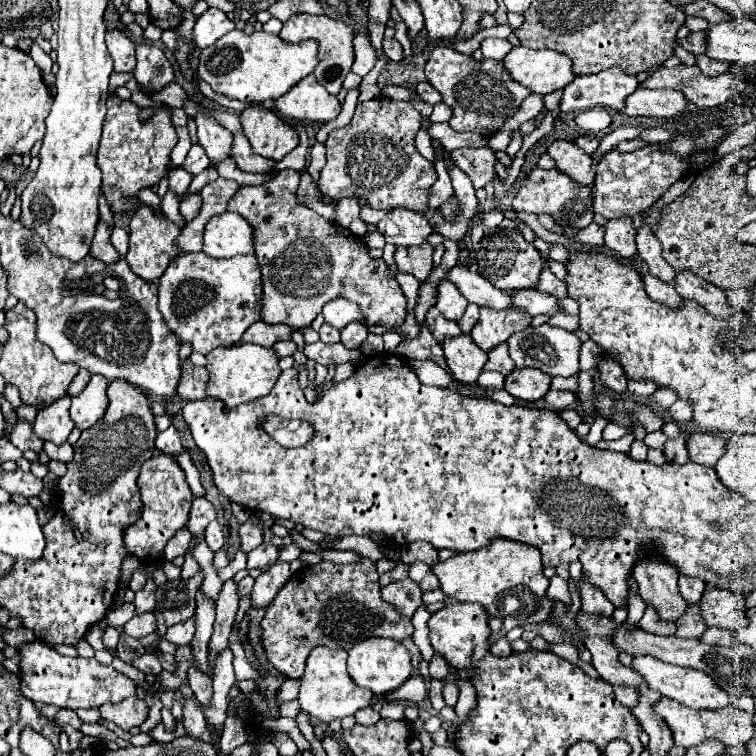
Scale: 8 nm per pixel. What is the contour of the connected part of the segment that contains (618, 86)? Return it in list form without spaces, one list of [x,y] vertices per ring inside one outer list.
[[[610,68],[592,76],[576,76],[572,84],[568,84],[564,88],[562,94],[562,102],[560,102],[560,110],[562,112],[582,112],[588,108],[612,108],[612,110],[624,110],[624,102],[626,98],[638,88],[638,80],[636,76],[628,76],[624,74],[620,68]]]

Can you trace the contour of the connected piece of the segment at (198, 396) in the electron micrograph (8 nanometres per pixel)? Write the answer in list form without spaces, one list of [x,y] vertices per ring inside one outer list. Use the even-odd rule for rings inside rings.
[[[184,362],[182,366],[182,382],[180,382],[180,398],[190,402],[190,400],[204,400],[208,386],[208,370],[206,368],[196,368]]]

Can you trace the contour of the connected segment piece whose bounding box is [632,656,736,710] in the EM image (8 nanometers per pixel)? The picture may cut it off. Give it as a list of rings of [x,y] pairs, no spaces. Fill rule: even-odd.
[[[634,656],[632,670],[642,676],[642,680],[646,682],[646,686],[650,690],[656,690],[662,696],[668,696],[668,698],[672,698],[672,700],[676,700],[676,702],[680,702],[680,704],[684,704],[688,708],[718,710],[718,708],[724,708],[724,706],[728,706],[728,704],[732,704],[736,700],[736,696],[732,696],[732,694],[724,692],[722,688],[718,688],[716,682],[710,676],[704,676],[704,672],[664,664],[662,660],[658,660],[654,656]]]

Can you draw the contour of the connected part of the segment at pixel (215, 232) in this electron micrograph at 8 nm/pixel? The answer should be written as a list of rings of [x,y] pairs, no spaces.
[[[240,214],[214,216],[204,230],[204,252],[212,258],[254,254],[254,230]]]

